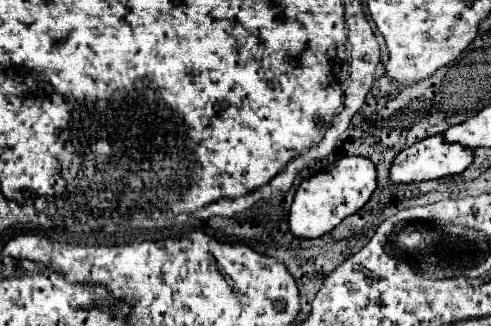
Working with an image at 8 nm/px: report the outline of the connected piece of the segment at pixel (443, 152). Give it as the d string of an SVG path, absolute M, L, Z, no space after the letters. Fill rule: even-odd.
M437 133L427 139L421 139L419 143L407 147L395 157L391 165L391 181L413 183L413 181L429 181L429 179L441 179L447 175L463 173L471 165L473 155L475 151L471 151L471 147L459 147L459 143L443 143L443 135Z

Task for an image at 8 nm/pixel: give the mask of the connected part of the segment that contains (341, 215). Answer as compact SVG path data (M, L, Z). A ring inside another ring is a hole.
M341 157L339 161L331 163L325 171L319 171L313 177L303 179L299 185L293 207L289 213L289 227L291 233L297 237L321 237L335 229L345 217L357 213L373 195L377 187L377 171L375 163L367 157Z

